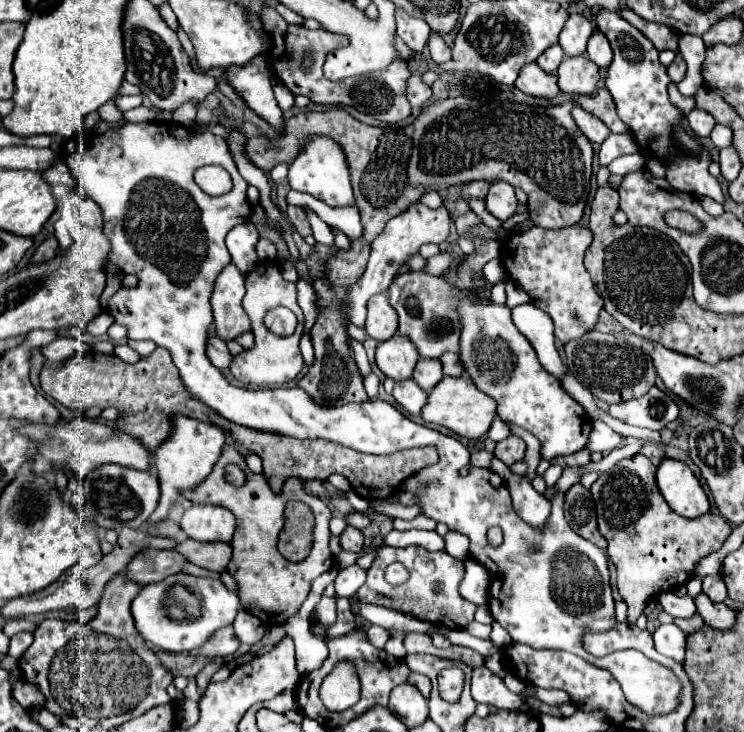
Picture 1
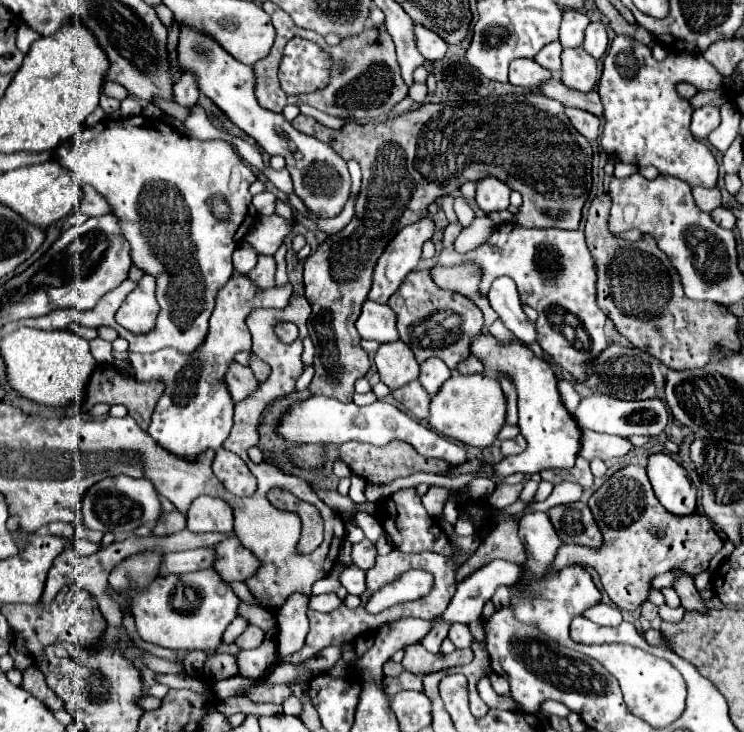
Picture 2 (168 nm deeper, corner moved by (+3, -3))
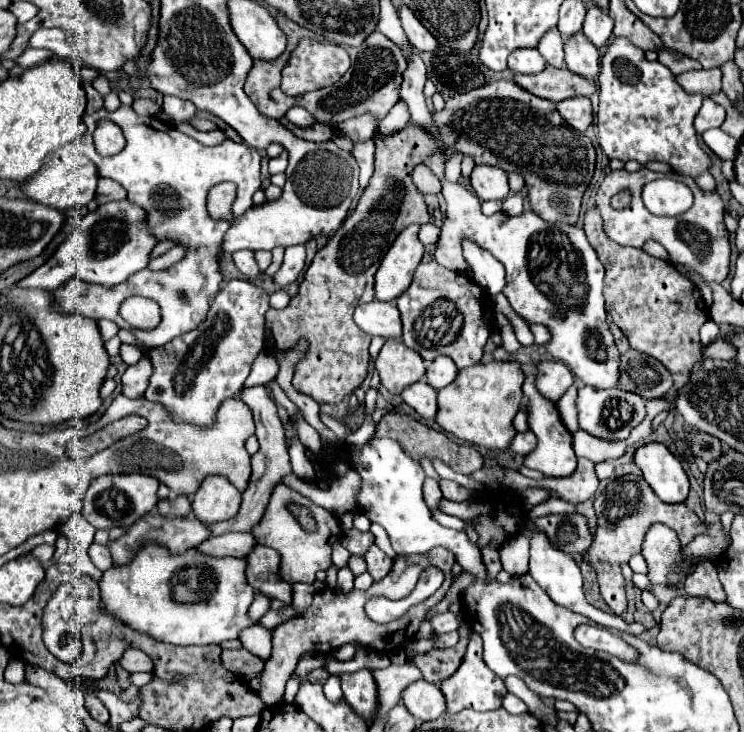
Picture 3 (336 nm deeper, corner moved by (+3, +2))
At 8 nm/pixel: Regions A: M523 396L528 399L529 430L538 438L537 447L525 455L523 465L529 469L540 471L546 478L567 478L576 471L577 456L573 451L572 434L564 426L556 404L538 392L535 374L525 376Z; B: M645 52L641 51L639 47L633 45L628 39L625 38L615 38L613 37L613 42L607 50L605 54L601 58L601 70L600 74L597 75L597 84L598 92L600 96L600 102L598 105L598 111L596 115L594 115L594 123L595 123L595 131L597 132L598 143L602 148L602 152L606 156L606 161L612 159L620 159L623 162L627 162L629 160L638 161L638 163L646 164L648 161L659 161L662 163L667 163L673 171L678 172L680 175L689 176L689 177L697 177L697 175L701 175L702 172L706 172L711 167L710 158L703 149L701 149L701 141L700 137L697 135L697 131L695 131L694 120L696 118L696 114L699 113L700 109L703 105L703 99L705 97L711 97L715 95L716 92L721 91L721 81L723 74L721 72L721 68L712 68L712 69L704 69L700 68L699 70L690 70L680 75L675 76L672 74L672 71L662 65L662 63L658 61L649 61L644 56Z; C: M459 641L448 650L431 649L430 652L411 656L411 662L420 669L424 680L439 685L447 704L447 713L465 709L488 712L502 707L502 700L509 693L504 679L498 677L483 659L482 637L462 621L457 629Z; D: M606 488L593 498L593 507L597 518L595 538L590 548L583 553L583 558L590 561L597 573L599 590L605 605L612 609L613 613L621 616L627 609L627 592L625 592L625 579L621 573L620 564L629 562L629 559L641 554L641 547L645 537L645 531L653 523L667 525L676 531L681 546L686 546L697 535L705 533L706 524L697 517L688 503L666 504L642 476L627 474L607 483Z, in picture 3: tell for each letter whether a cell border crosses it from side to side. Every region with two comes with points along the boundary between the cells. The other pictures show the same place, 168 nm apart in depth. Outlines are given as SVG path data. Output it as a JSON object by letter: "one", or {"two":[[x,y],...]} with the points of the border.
{"A":"one","B":{"two":[[675,76],[674,79],[686,91],[691,93],[699,92],[704,97]]},"C":{"two":[[473,632],[469,636],[469,641],[459,667],[448,678],[438,684]]},"D":"one"}

